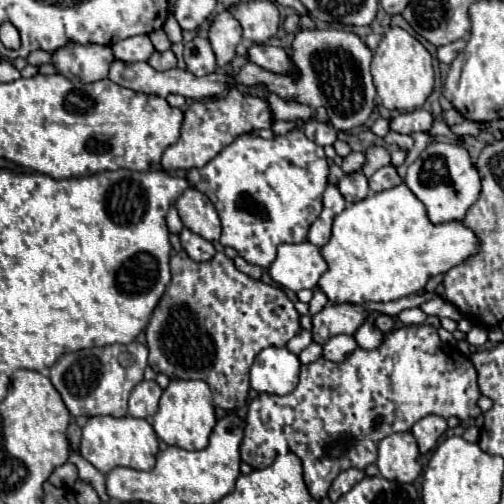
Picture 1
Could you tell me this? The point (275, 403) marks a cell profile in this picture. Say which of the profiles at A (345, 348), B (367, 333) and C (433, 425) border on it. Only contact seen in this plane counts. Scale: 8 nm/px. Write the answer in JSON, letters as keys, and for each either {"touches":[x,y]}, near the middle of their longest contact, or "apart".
{"A":{"touches":[340,361]},"B":{"touches":[374,347]},"C":{"touches":[425,416]}}

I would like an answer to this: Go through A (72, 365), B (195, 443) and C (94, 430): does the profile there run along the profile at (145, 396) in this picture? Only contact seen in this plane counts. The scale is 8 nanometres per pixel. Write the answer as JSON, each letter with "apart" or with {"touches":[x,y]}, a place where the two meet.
{"A":{"touches":[129,396]},"B":{"touches":[158,405]},"C":{"touches":[139,417]}}

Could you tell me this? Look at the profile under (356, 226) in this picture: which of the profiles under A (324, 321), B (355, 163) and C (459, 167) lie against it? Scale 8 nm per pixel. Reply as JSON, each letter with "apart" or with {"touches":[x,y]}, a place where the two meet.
{"A":{"touches":[346,303]},"B":"apart","C":{"touches":[425,208]}}

